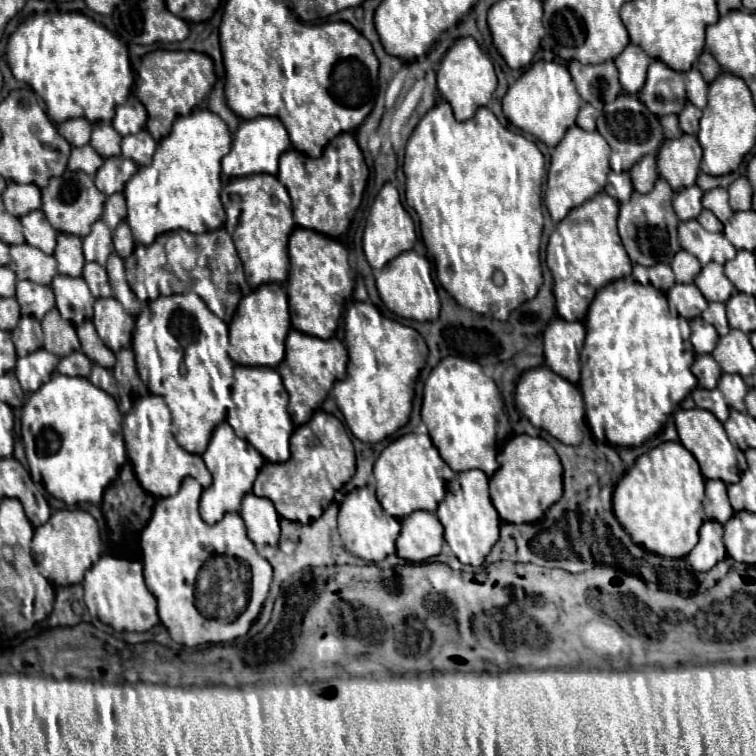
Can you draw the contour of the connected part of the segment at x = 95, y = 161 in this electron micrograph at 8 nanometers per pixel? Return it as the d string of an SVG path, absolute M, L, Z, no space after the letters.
M86 144L84 148L72 148L68 168L82 170L82 172L88 172L88 176L94 176L96 168L100 168L102 162L104 160L96 154L96 150L90 144Z

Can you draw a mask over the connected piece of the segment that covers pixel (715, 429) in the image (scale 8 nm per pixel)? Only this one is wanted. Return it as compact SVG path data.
M680 408L674 414L674 422L678 436L680 436L680 444L686 450L690 450L692 456L698 460L704 478L718 478L718 480L724 480L726 484L734 484L734 482L740 480L736 450L730 444L722 422L718 422L716 416L712 416L712 412L702 410L702 408L692 408L692 410Z

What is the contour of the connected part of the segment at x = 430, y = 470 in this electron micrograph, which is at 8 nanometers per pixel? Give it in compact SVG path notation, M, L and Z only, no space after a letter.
M406 434L388 444L374 462L374 478L378 500L386 514L406 518L416 510L434 512L436 504L444 498L446 484L454 480L452 468L440 458L428 434Z

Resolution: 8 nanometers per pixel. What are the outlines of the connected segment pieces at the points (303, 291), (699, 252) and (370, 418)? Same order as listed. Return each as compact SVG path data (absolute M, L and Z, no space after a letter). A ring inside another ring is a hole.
M296 228L288 242L290 274L286 280L292 326L316 338L332 338L344 302L352 297L355 273L348 262L346 248L330 236L316 230Z
M684 220L678 226L678 240L680 246L696 256L700 264L718 262L724 264L736 256L736 248L726 240L724 234L712 234L706 232L696 220Z
M366 302L348 306L345 318L345 338L340 340L350 354L344 380L336 382L328 397L332 397L350 432L362 442L380 442L408 422L412 410L414 384L420 368L426 364L428 348L424 338L410 326L383 316Z

